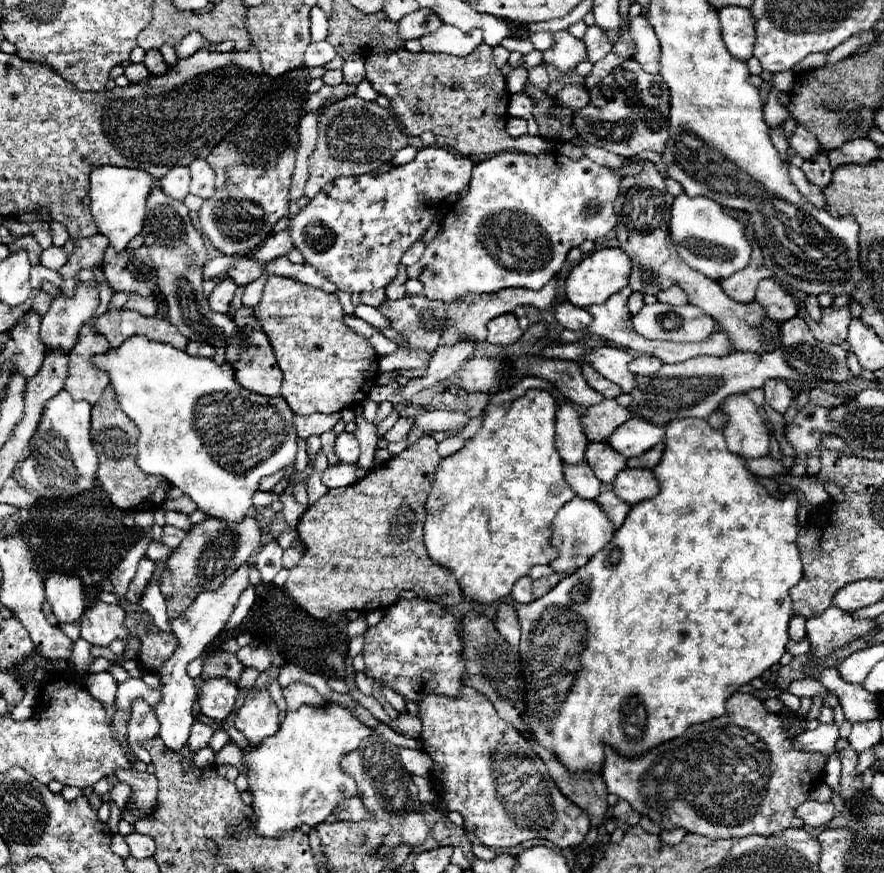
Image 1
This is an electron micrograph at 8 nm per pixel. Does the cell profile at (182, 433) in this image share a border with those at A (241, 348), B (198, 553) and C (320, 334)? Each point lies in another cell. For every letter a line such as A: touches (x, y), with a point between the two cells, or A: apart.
A: touches (247, 389)
B: touches (228, 521)
C: touches (288, 405)

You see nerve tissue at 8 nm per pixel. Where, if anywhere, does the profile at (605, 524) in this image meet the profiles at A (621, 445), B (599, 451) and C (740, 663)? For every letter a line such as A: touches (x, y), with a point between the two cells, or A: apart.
A: apart
B: apart
C: touches (599, 551)

